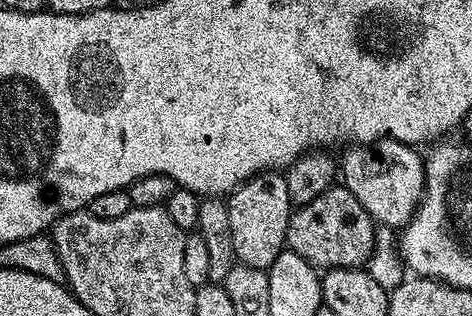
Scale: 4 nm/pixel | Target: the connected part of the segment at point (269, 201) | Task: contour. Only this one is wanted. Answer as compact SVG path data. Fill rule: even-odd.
M280 171L261 172L257 176L252 176L250 180L240 184L234 192L229 193L227 197L229 206L229 217L231 218L231 242L235 242L235 254L237 260L242 264L255 266L256 268L269 269L279 258L281 252L286 251L287 245L287 226L289 217L293 215L294 205L289 203L287 194L287 182Z

